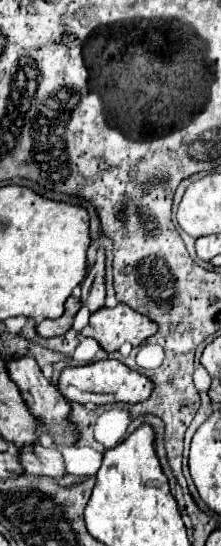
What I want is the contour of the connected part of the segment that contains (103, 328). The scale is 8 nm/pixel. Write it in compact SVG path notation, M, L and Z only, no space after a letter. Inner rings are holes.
M118 304L116 308L100 308L92 312L88 326L84 326L80 334L94 338L106 352L114 352L124 342L140 346L156 330L158 326L150 322L150 318L138 314L126 304Z

